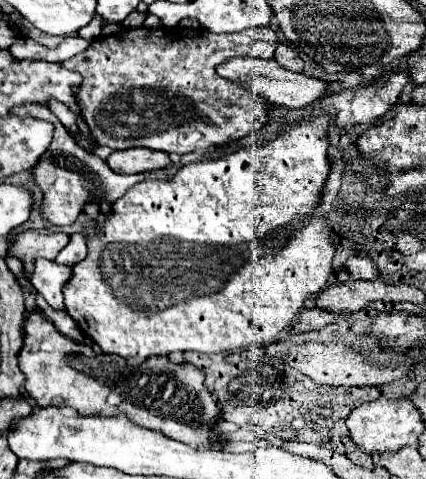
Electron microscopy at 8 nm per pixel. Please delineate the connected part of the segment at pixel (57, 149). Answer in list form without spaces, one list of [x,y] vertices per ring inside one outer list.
[[[19,106],[15,108],[19,116],[33,116],[33,118],[41,118],[41,120],[49,120],[55,126],[53,132],[53,142],[49,146],[49,150],[41,156],[39,164],[35,164],[31,168],[31,176],[33,182],[39,186],[39,190],[43,192],[43,206],[41,206],[41,214],[53,226],[69,226],[73,224],[79,214],[83,212],[87,202],[109,202],[109,206],[115,204],[115,200],[119,200],[133,184],[143,182],[143,180],[171,180],[171,176],[175,176],[175,172],[181,166],[187,166],[191,162],[203,162],[209,160],[209,156],[205,154],[185,154],[181,156],[181,160],[177,164],[167,166],[165,170],[151,170],[151,172],[143,172],[143,174],[133,174],[133,176],[123,176],[117,172],[111,172],[109,164],[105,160],[101,160],[97,154],[85,150],[83,146],[79,146],[75,142],[75,138],[69,134],[69,130],[59,122],[59,118],[47,108],[47,106]]]

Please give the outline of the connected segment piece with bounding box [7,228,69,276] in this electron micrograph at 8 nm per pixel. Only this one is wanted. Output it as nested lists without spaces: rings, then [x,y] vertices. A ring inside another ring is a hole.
[[[49,228],[27,230],[13,238],[13,246],[7,250],[7,256],[19,258],[23,262],[25,274],[31,276],[35,258],[41,256],[47,260],[55,260],[55,256],[59,254],[59,250],[65,248],[67,242],[69,242],[69,236],[65,232],[55,232]]]

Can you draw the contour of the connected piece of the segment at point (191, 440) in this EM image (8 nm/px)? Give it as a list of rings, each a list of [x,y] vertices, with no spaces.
[[[41,311],[27,312],[24,321],[23,348],[17,354],[19,368],[25,374],[25,390],[27,394],[37,402],[37,406],[67,406],[75,408],[79,414],[93,414],[93,416],[119,416],[127,414],[127,418],[137,426],[155,426],[157,432],[165,432],[165,436],[171,436],[179,442],[187,442],[199,450],[213,448],[211,444],[217,438],[217,434],[211,432],[211,424],[219,416],[219,408],[215,404],[215,398],[205,390],[203,384],[203,372],[191,364],[173,364],[163,356],[151,356],[143,364],[131,366],[115,354],[103,354],[95,352],[91,346],[75,342],[67,336],[63,336],[53,323],[42,314]]]

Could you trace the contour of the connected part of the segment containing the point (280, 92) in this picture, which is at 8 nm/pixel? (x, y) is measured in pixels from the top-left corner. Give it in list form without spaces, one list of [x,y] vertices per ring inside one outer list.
[[[235,58],[235,60],[229,60],[225,64],[219,64],[217,66],[217,74],[221,78],[227,78],[227,80],[239,80],[239,82],[247,82],[251,84],[251,88],[265,96],[271,104],[275,106],[283,106],[283,108],[289,108],[289,110],[297,110],[297,108],[303,108],[303,106],[309,106],[311,102],[319,100],[321,96],[325,96],[329,92],[329,84],[325,80],[319,80],[319,78],[311,78],[307,74],[299,74],[299,72],[289,72],[285,68],[281,68],[279,64],[275,64],[275,60],[245,60],[245,58]]]

